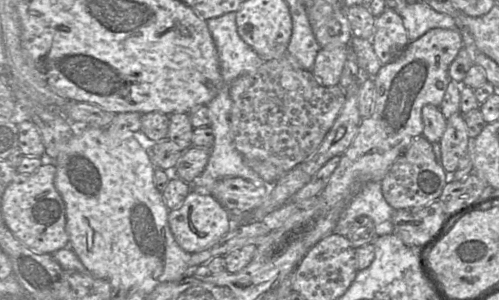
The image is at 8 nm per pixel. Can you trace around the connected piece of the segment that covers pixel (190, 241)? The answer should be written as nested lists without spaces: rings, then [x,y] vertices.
[[[191,190],[182,204],[169,211],[168,224],[179,247],[189,254],[199,253],[225,236],[232,228],[230,212],[209,192]]]

